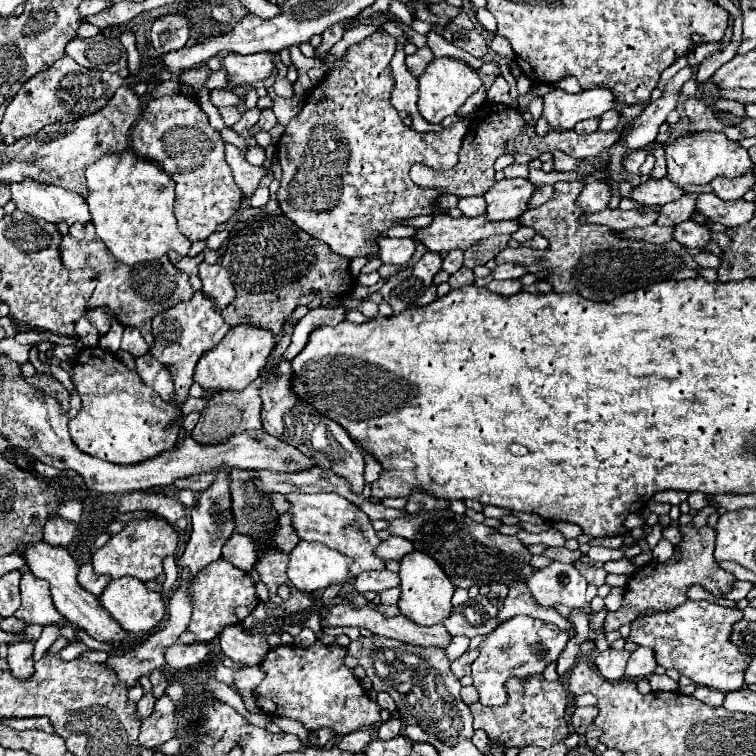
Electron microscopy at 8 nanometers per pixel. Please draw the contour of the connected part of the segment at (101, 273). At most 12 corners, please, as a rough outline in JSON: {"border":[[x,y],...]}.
{"border":[[84,225],[62,239],[68,269],[96,269],[90,307],[152,343],[152,317],[192,297],[166,255],[128,267]]}

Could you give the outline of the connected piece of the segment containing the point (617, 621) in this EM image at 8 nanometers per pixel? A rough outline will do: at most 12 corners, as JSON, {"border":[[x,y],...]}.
{"border":[[678,525],[680,557],[650,561],[630,577],[618,631],[642,611],[670,611],[692,585],[726,597],[736,577],[714,559],[710,525]]}

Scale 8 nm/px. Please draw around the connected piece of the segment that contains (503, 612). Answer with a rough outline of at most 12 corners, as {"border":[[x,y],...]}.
{"border":[[520,581],[508,587],[500,609],[500,621],[528,615],[570,627],[556,609],[540,609]]}

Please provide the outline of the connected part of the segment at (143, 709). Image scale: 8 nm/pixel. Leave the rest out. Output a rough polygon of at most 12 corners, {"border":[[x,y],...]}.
{"border":[[152,693],[144,697],[136,705],[136,715],[140,721],[152,713],[154,701]]}

